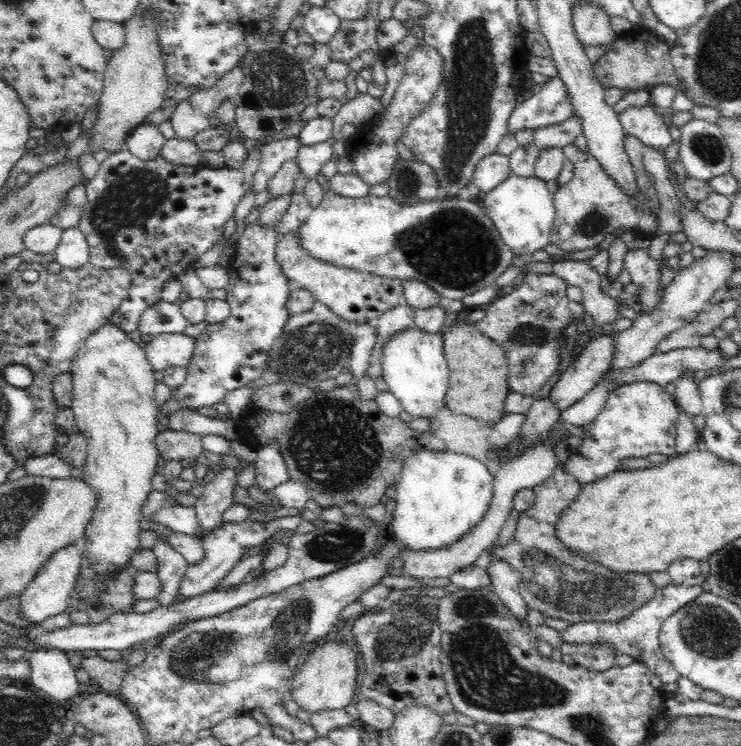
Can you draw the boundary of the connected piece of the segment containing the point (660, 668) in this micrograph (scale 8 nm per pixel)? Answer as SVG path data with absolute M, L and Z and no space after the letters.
M670 582L664 587L658 587L655 595L642 608L635 610L630 616L623 618L619 623L596 623L592 621L580 621L568 625L560 630L562 643L598 644L609 642L615 646L617 654L630 654L633 660L644 663L649 670L656 674L663 684L673 684L678 681L678 671L664 656L659 645L659 632L664 621L677 610L686 606L690 601L698 598L704 592L702 584L692 586L675 584Z

